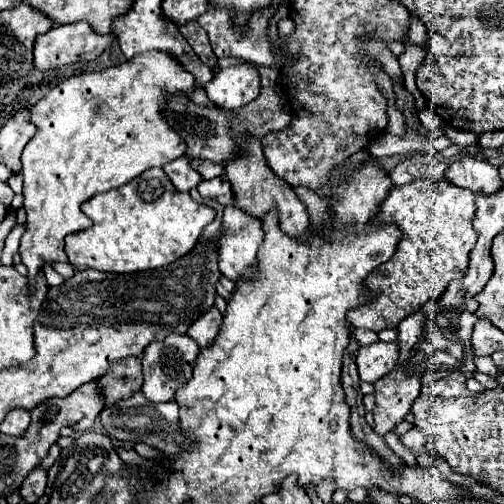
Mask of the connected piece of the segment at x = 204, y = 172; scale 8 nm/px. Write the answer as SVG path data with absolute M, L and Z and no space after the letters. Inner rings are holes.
M191 160L191 166L193 166L193 170L197 170L205 180L211 180L211 178L217 178L217 176L223 176L223 174L225 174L225 166L215 164L215 162L209 162L209 160Z

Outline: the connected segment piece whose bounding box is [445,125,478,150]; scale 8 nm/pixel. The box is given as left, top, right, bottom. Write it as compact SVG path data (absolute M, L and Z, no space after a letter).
M447 125L445 127L445 136L448 137L452 144L457 145L458 147L466 150L466 148L471 145L471 143L477 143L477 135L473 132L466 130L457 130L453 126Z

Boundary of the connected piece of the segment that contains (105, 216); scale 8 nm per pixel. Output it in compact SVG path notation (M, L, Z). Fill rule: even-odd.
M149 168L121 188L85 200L81 210L93 220L93 226L65 238L67 262L77 270L93 268L117 274L175 262L195 246L203 228L215 220L211 208L195 202L187 192L177 192L163 168Z

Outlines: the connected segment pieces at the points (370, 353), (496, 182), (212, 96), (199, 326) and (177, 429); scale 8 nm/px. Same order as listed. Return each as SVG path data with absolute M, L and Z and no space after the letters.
M375 342L371 346L361 346L357 352L357 370L363 382L375 382L389 374L397 366L399 346L395 342Z
M466 151L455 156L455 160L449 164L449 174L445 174L445 178L461 188L483 194L495 194L503 184L495 166L485 160L473 158Z
M251 64L217 70L215 76L205 84L209 100L223 110L235 110L249 104L257 98L259 90L259 74Z
M211 308L197 322L193 322L193 326L189 326L187 334L199 344L199 348L209 348L219 334L221 318L223 314L217 308Z
M143 392L133 394L127 400L121 400L113 406L103 408L101 412L101 424L105 432L119 442L145 442L165 454L179 454L181 446L185 442L185 434L181 434L181 420L179 420L179 406L175 400L163 402L163 404L151 404Z

